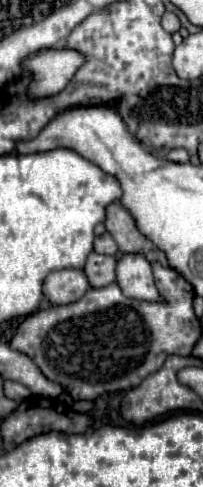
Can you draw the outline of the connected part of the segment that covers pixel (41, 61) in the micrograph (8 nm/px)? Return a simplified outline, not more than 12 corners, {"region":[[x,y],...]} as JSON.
{"region":[[48,49],[24,61],[30,97],[60,93],[84,57]]}

